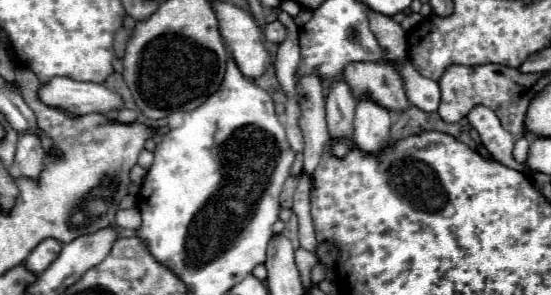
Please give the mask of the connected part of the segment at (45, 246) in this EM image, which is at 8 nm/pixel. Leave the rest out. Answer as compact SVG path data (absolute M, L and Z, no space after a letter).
M44 239L30 255L28 259L24 261L24 265L34 271L34 273L42 273L46 271L46 267L50 267L50 263L58 257L62 249L62 243L56 241L56 239Z

